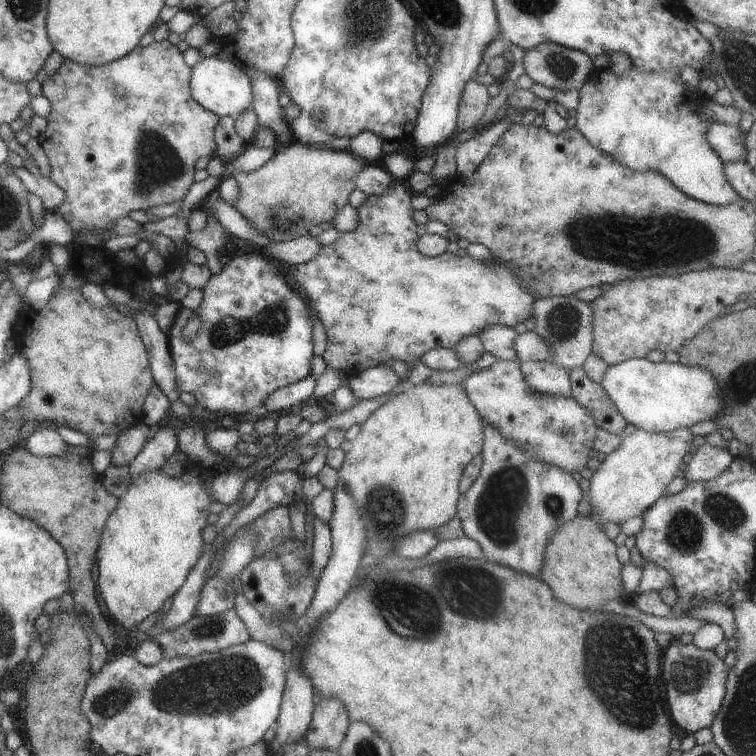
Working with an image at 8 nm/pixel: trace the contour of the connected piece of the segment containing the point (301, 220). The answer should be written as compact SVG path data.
M292 140L281 148L275 148L272 157L257 170L247 173L233 170L229 176L236 180L238 197L233 207L252 224L261 234L272 241L288 241L297 237L315 237L333 227L333 216L347 204L351 190L355 189L354 176L369 164L354 157L349 150L338 151L321 145L302 145Z

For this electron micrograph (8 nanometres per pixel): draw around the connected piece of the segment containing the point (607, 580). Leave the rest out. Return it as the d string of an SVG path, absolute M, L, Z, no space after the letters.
M575 515L570 521L560 524L549 536L545 543L542 554L542 563L538 578L543 581L553 592L553 596L571 608L580 611L603 611L601 605L608 600L629 601L631 597L626 597L622 592L620 572L622 564L617 560L616 547L613 541L605 535L591 519L586 519L583 515Z

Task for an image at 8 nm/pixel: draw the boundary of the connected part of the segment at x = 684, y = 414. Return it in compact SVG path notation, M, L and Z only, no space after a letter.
M633 357L608 365L599 382L617 412L636 429L665 432L687 429L702 420L714 420L722 402L712 374L701 367L688 367L665 360L654 363L645 357Z

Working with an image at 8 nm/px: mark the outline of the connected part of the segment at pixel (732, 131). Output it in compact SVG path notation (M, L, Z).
M711 122L705 133L705 138L713 152L724 163L746 162L745 134L742 135L738 125L729 126Z

